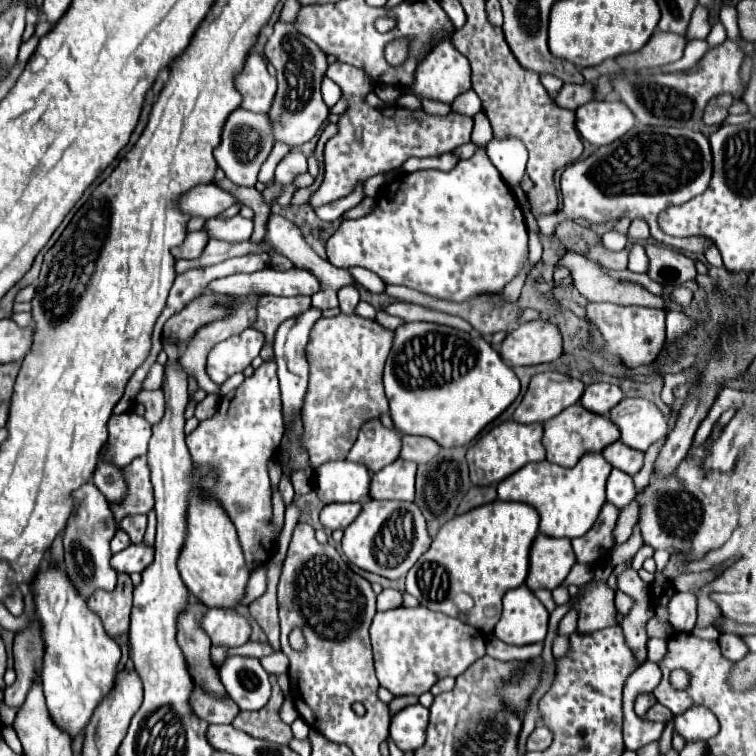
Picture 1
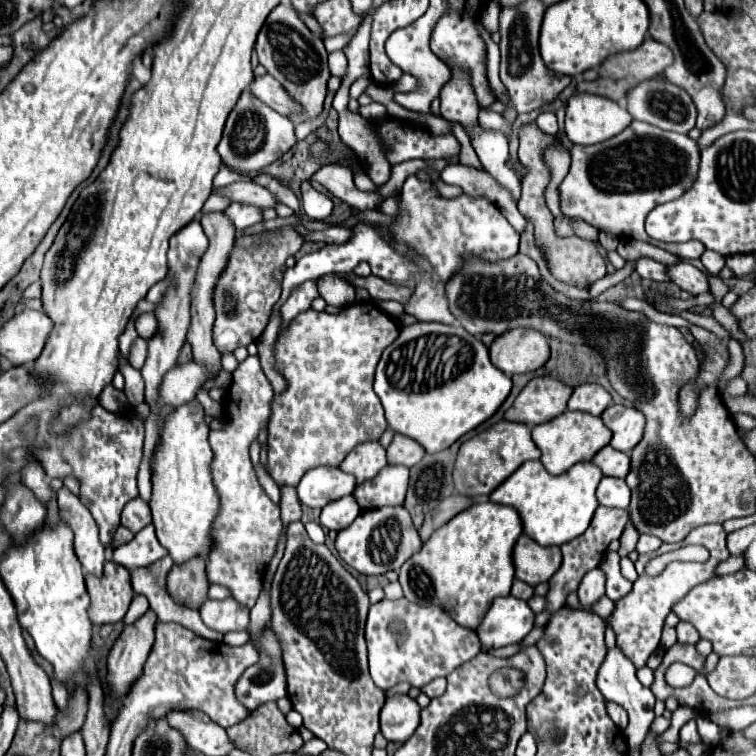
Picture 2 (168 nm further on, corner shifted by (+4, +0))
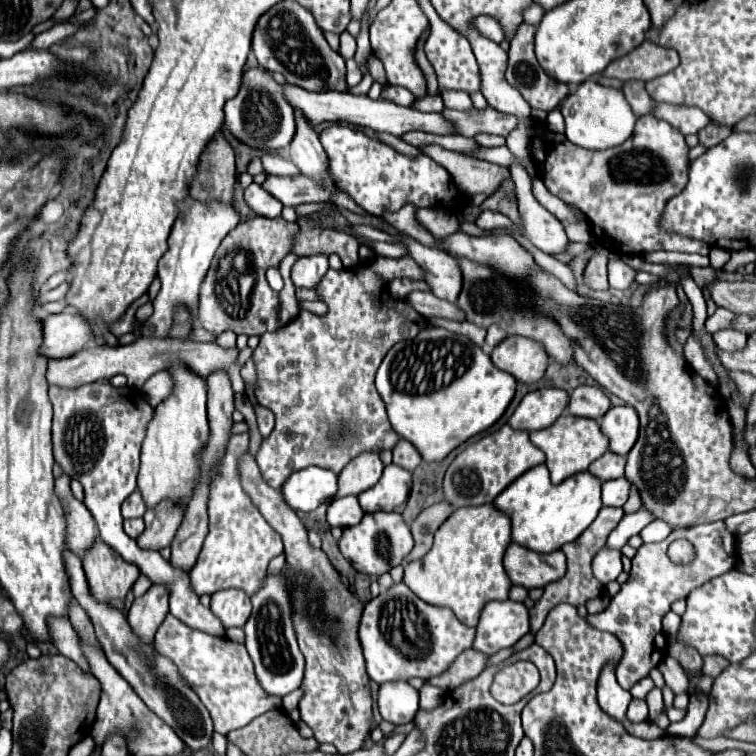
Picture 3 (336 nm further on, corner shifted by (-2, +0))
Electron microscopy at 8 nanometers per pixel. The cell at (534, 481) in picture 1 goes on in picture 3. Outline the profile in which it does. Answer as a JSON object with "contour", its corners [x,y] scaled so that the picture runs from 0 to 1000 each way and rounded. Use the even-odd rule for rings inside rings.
{"contour":[[[710,615],[681,634],[652,668],[676,687],[676,713],[702,729],[729,731],[761,716],[790,684],[795,668],[795,636],[779,623],[763,626],[731,642],[721,615]]]}

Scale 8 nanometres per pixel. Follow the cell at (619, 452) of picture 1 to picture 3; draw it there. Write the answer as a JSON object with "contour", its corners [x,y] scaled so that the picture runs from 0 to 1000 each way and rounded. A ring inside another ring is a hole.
{"contour":[[[803,597],[798,604],[792,604],[779,615],[779,626],[787,628],[792,636],[819,634],[827,626],[827,604]]]}

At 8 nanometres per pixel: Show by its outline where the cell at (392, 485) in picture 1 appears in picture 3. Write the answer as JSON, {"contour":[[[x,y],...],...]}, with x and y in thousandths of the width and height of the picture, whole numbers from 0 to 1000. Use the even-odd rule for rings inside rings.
{"contour":[[[517,612],[507,620],[507,631],[501,634],[501,639],[475,655],[475,665],[483,679],[493,676],[533,679],[541,657],[541,642],[544,626]]]}

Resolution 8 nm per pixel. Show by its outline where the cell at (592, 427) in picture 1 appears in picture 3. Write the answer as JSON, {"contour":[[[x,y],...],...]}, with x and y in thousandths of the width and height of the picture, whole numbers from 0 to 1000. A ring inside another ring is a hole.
{"contour":[[[742,549],[734,562],[716,567],[716,570],[705,570],[702,583],[708,591],[713,591],[721,599],[721,604],[724,604],[721,615],[724,615],[724,620],[729,626],[729,636],[734,642],[766,623],[776,623],[776,615],[784,612],[787,607],[792,607],[803,597],[803,589],[806,589],[806,583],[795,573],[790,557],[774,554],[774,552],[758,552],[758,549]]]}

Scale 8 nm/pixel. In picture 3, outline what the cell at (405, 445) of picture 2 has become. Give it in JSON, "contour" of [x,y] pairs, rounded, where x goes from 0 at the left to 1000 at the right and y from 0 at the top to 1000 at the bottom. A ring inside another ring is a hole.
{"contour":[[[528,581],[528,586],[520,594],[520,612],[538,620],[538,623],[546,623],[557,612],[557,602],[552,599],[552,594],[541,583]]]}

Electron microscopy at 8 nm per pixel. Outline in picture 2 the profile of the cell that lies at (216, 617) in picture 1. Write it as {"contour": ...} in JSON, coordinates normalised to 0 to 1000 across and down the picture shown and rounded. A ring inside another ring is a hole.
{"contour":[[[276,792],[274,798],[269,798],[263,811],[269,824],[290,837],[327,835],[329,829],[329,806],[316,800],[311,792],[295,792],[295,795]]]}

